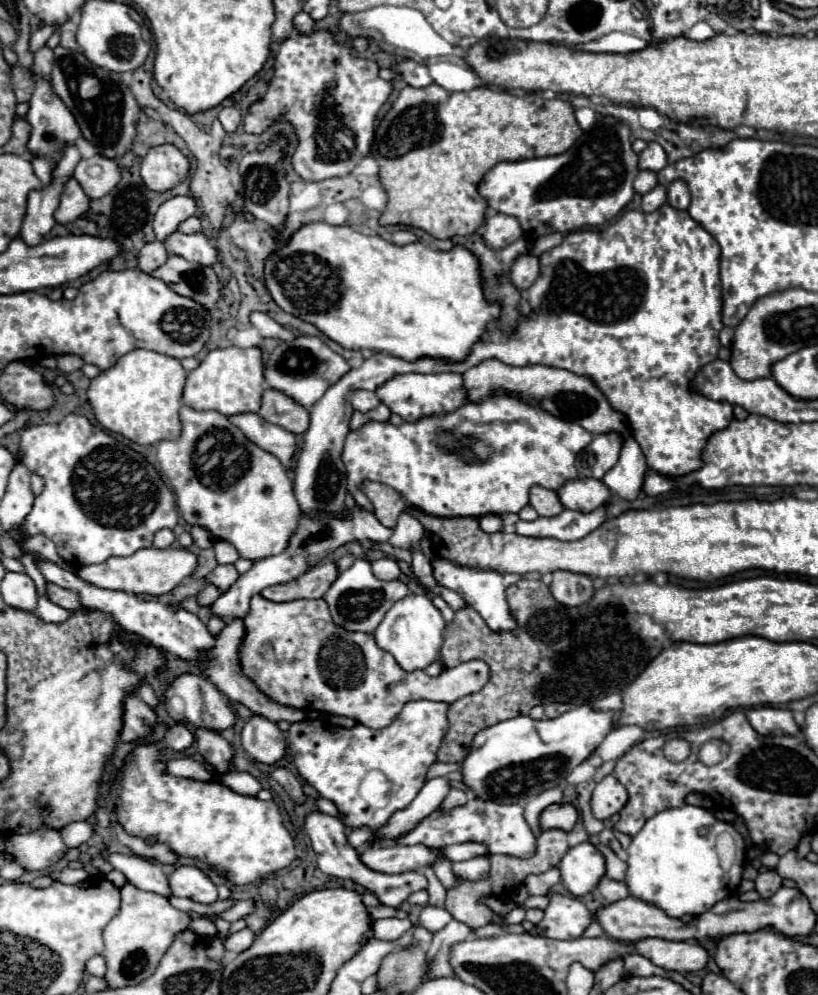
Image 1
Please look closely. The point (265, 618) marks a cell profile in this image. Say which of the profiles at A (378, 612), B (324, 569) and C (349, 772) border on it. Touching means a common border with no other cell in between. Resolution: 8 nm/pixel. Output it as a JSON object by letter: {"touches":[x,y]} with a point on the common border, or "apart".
{"A":{"touches":[342,626]},"B":{"touches":[289,600]},"C":{"touches":[401,711]}}

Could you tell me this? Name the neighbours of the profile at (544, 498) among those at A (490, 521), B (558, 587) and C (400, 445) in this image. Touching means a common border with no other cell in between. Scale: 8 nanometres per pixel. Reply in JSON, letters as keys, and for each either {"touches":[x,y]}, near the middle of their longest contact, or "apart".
{"A":"apart","B":"apart","C":{"touches":[539,486]}}

